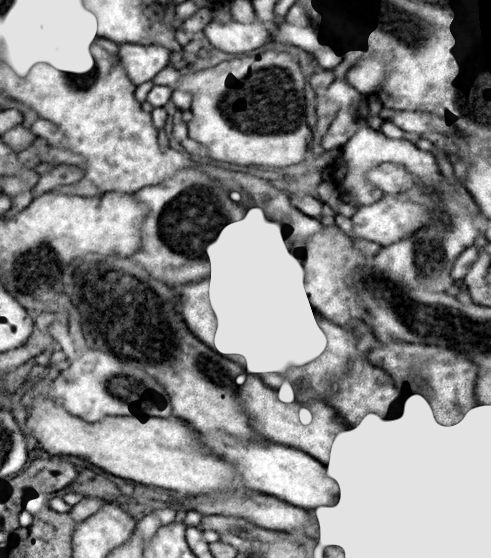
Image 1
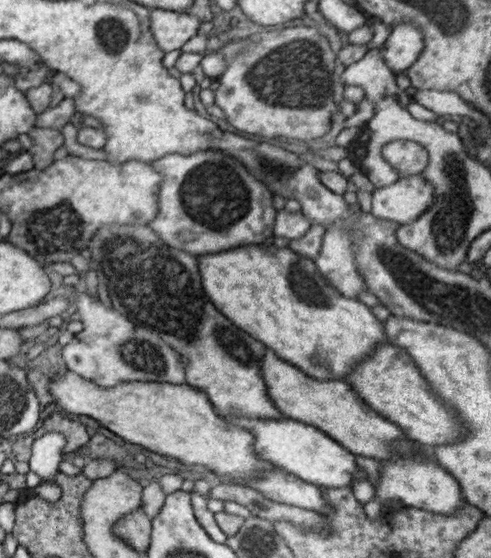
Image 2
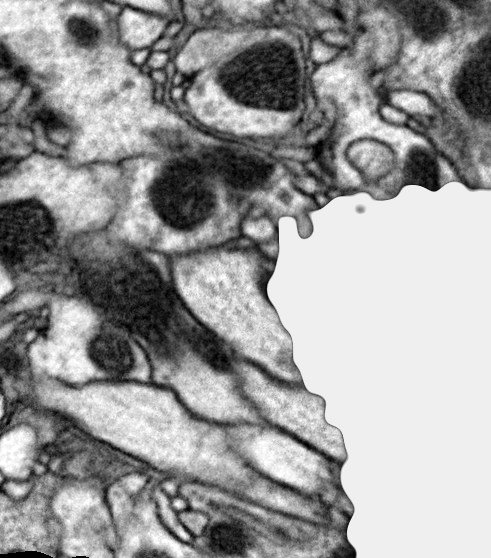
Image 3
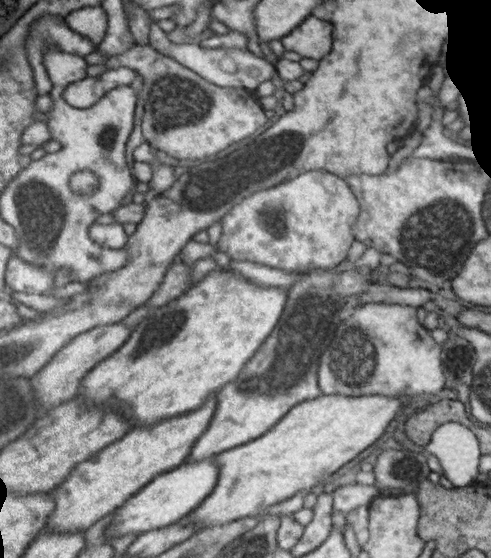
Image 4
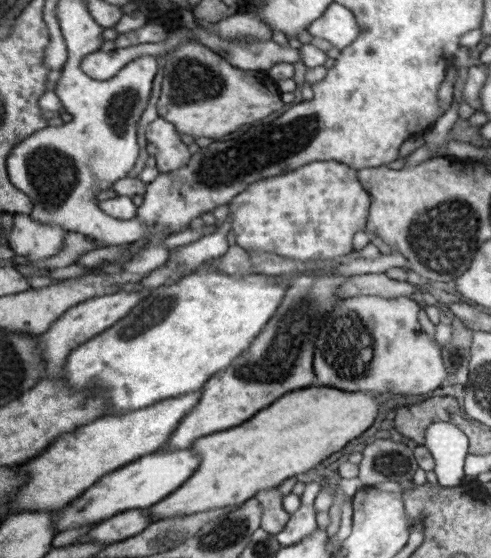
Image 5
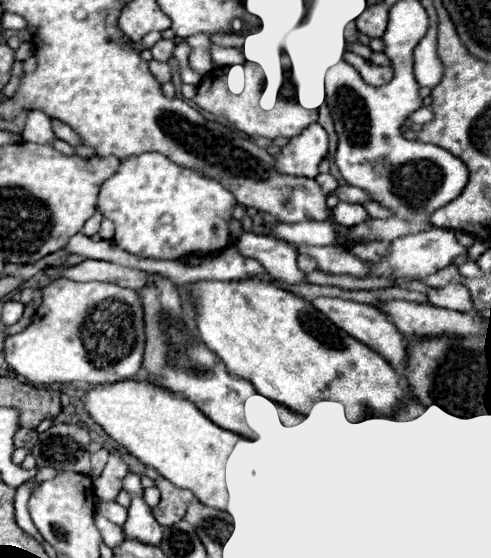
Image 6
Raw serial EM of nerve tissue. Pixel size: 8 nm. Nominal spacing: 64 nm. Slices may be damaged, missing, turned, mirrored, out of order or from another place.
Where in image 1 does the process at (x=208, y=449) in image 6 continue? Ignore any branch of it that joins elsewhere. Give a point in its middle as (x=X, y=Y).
(x=159, y=453)

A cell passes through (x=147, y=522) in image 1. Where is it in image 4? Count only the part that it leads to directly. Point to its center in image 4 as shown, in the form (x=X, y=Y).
(x=357, y=518)

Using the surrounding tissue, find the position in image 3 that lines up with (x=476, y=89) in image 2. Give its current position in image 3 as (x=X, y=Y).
(x=446, y=90)

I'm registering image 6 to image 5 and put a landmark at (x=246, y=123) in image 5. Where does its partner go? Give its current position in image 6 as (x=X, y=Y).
(x=228, y=121)

